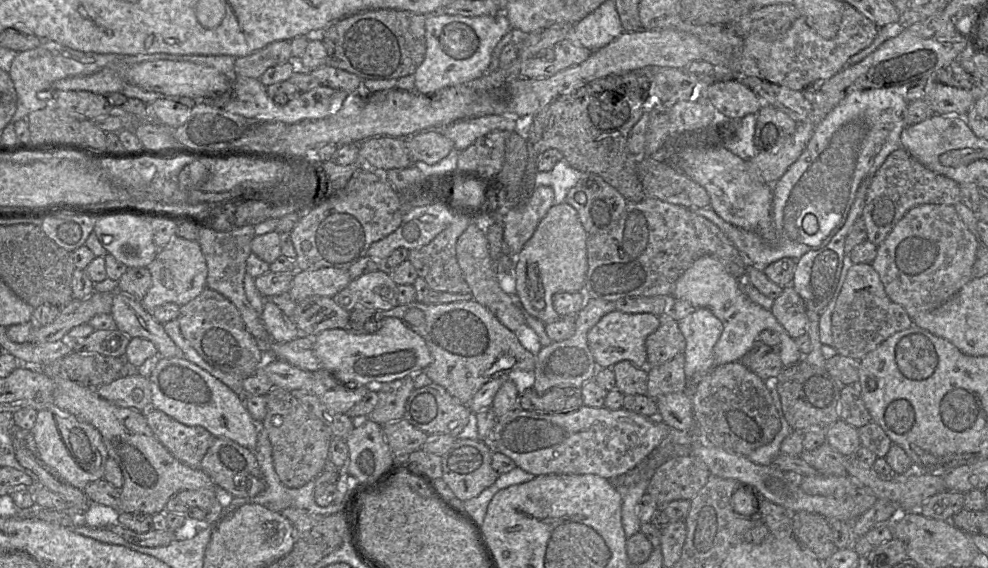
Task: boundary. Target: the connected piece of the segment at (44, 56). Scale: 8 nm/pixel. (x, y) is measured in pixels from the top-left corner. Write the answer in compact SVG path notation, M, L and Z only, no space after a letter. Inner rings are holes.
M42 40L42 42L37 47L30 50L18 52L13 59L8 60L8 73L14 83L17 93L17 109L12 119L10 120L10 123L15 123L22 118L26 118L31 112L47 107L48 101L39 99L37 94L40 91L50 90L53 83L55 83L56 81L66 77L93 74L110 63L121 62L121 59L124 56L126 56L126 54L83 52L71 49L52 40Z

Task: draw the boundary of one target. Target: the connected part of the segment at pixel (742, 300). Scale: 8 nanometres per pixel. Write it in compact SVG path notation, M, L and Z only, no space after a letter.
M705 255L697 259L675 282L673 299L689 302L694 308L710 310L723 325L723 330L713 347L714 365L738 362L758 339L762 330L769 329L779 335L779 353L784 367L792 366L803 360L795 340L791 338L771 311L752 302L741 290L740 282L733 277L723 263L714 256Z

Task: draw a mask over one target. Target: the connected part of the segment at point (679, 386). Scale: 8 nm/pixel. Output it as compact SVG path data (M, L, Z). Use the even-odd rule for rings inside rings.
M683 353L677 354L673 359L661 365L647 367L647 374L647 395L654 400L660 395L683 392L687 389L687 378L684 373Z

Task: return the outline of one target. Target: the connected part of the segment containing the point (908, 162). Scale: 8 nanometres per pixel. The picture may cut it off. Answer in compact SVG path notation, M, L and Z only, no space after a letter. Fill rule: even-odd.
M903 147L893 151L869 179L861 217L865 221L867 240L878 246L903 216L922 204L955 205L961 202L961 191L954 180L931 171Z

